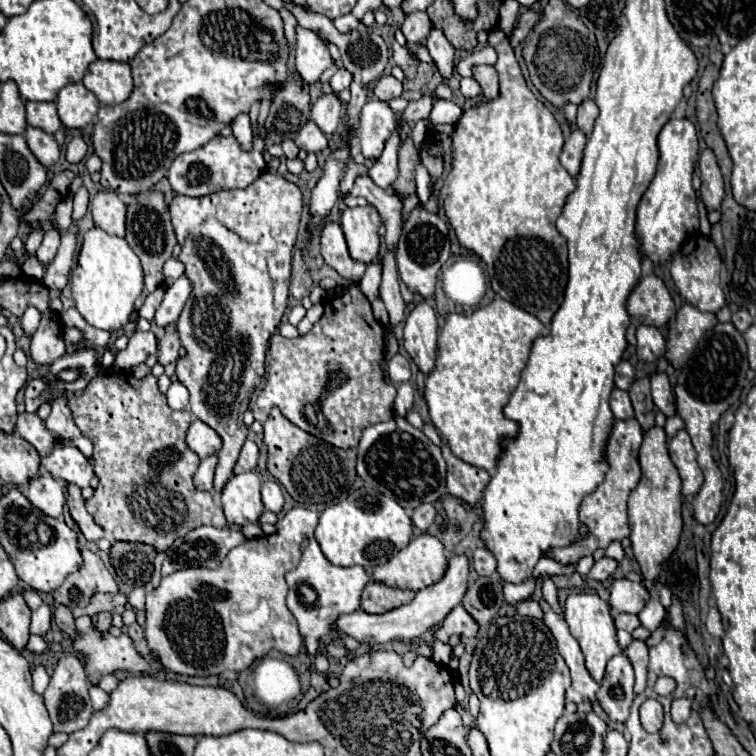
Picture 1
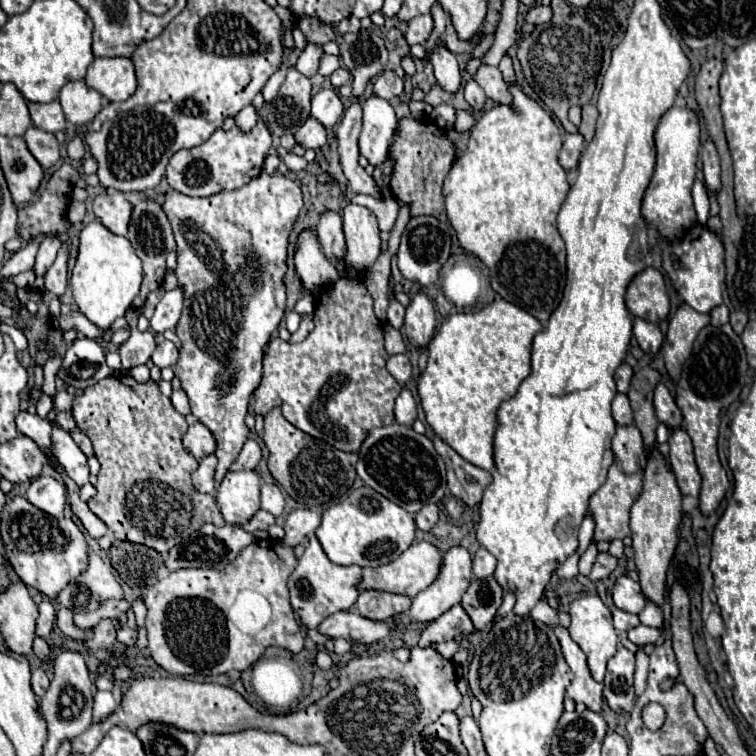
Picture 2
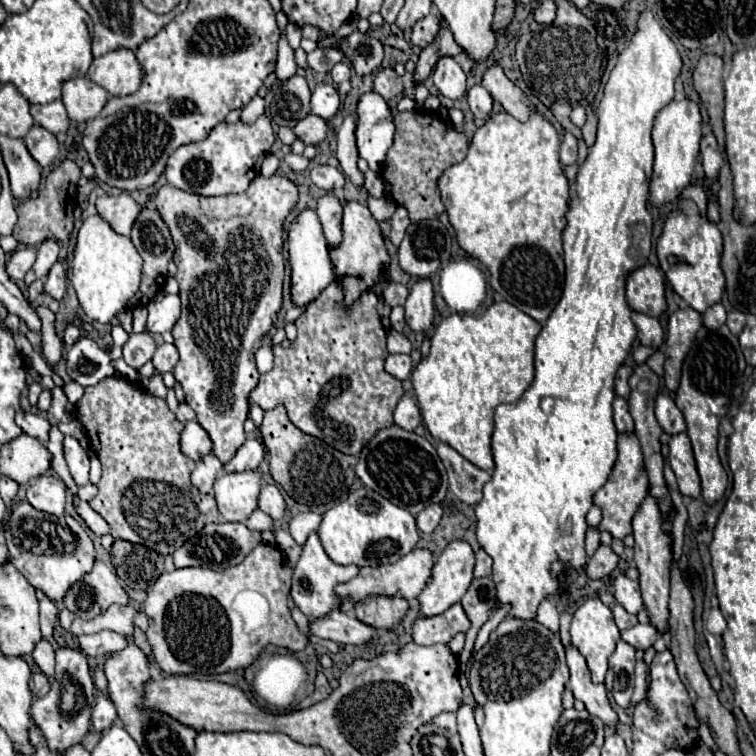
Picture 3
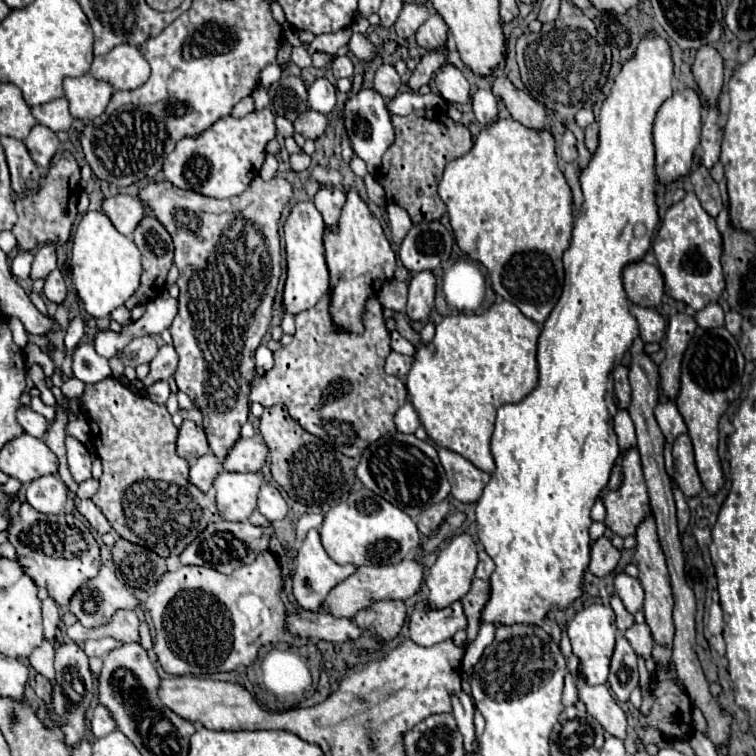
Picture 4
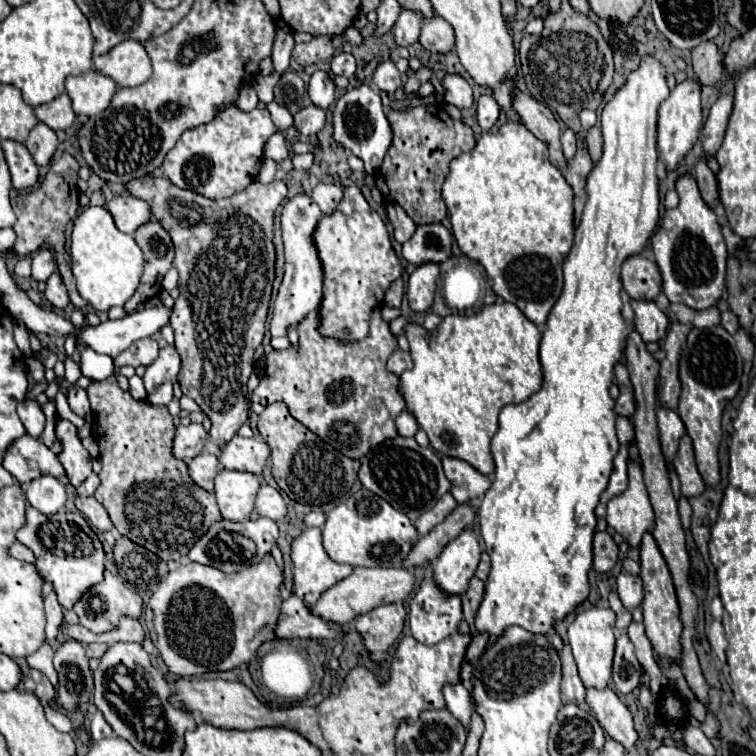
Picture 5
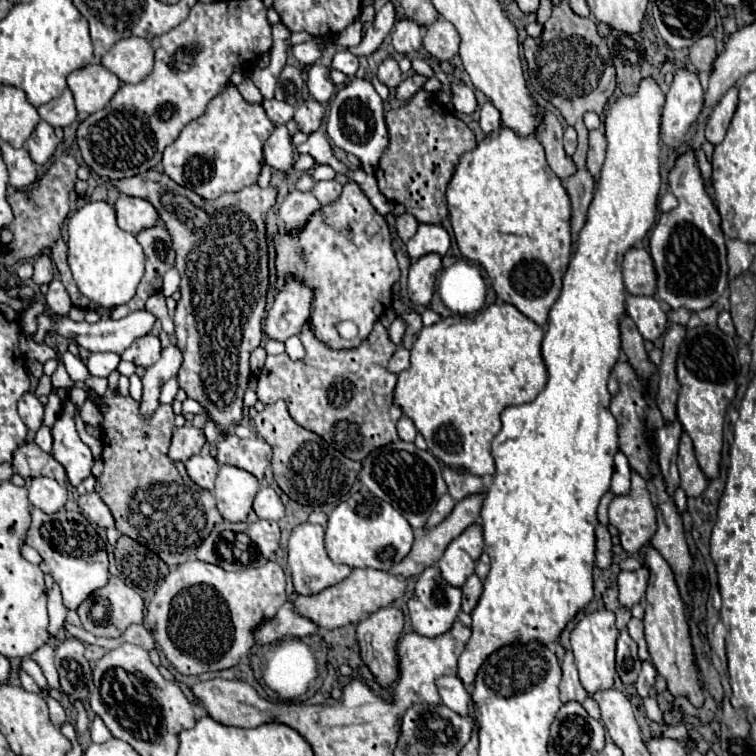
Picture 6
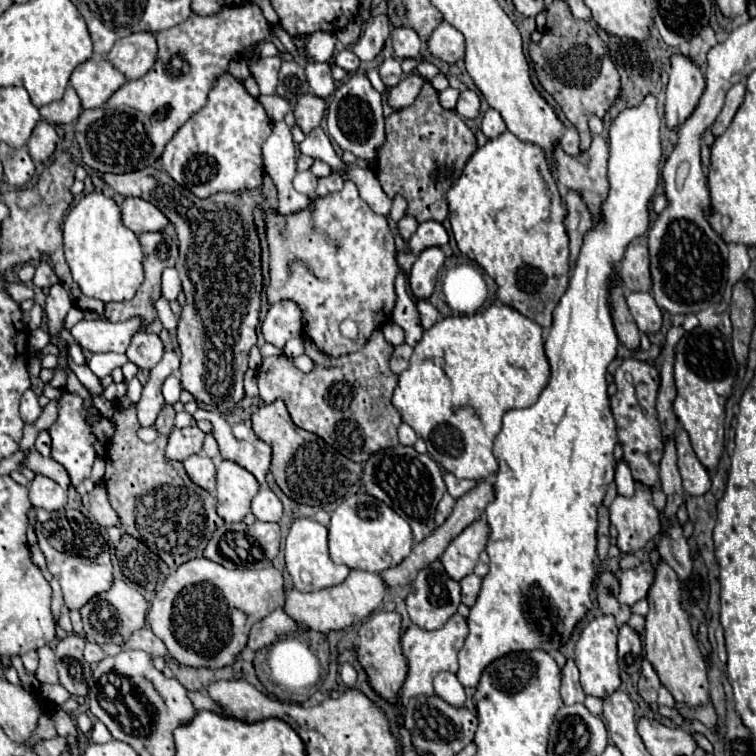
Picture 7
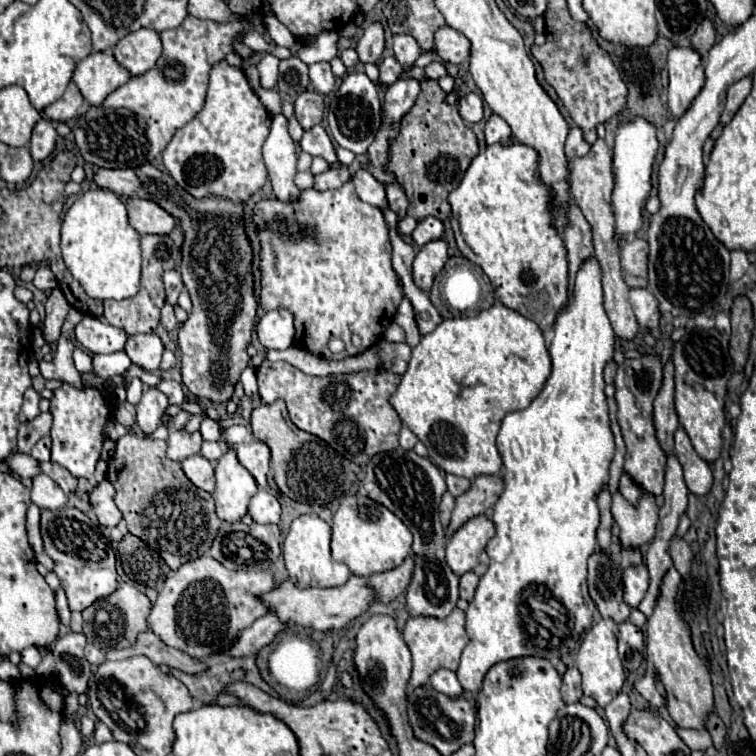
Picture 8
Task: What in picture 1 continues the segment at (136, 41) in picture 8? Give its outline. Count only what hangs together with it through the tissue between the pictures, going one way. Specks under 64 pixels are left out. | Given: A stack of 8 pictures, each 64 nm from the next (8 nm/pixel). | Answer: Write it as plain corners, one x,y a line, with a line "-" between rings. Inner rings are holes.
96,60
88,66
82,84
104,106
122,104
132,92
130,64
114,60

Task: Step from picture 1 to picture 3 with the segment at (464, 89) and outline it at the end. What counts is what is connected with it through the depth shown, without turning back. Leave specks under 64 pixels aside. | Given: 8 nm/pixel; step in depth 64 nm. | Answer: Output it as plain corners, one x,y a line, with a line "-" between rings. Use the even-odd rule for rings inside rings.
474,84
474,86
468,88
466,100
468,100
468,106
470,106
470,110
474,112
476,118
486,120
490,116
490,112
492,112
492,96
480,84

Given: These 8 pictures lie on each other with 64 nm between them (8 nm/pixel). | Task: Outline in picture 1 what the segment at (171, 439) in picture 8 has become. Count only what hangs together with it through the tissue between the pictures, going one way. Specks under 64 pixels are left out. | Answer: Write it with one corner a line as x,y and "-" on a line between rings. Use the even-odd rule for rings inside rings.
194,420
188,428
186,444
200,456
206,458
210,454
216,454
222,448
222,438
202,420

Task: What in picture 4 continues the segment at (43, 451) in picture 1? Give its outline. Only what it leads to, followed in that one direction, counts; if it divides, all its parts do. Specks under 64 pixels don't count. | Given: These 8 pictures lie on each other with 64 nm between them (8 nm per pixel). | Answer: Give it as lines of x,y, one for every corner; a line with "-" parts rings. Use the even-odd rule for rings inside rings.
20,406
16,412
16,418
26,434
30,434
34,438
44,438
46,430
48,430
48,420
42,414
36,414
30,406
-
72,418
66,425
65,432
83,444
86,444
90,438
90,428
87,420
83,418

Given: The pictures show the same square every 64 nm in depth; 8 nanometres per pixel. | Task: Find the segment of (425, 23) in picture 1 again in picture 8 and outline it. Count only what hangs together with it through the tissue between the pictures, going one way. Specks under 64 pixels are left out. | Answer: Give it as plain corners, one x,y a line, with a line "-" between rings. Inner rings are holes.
442,26
434,34
434,52
444,62
462,64
470,58
470,42
466,40
466,36
462,36
462,32
450,26

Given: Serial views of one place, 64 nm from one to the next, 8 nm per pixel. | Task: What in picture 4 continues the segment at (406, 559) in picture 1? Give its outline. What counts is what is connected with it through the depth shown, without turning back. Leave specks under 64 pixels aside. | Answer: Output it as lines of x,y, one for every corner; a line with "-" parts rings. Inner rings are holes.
402,560
392,566
360,566
356,574
340,582
332,588
324,602
324,610
332,612
334,616
346,616
354,618
354,614
362,608
366,608
374,600
408,600
412,598
424,580
424,566
418,560

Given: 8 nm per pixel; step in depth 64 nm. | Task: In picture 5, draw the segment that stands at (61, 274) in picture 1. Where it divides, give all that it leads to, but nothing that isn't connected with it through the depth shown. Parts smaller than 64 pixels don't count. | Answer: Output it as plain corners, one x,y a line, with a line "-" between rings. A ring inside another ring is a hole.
54,272
48,280
46,280
46,290
44,290
44,296
46,300
54,306
54,308
66,308
68,306
68,290
60,278
58,272

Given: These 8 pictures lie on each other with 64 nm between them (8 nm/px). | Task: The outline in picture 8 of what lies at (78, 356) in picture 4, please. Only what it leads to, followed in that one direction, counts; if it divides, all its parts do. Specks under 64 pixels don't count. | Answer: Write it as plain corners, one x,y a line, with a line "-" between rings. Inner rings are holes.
114,352
114,354
96,354
92,358
92,368
94,374
108,380
112,376
124,374
124,370
130,366
130,358
126,356
126,352

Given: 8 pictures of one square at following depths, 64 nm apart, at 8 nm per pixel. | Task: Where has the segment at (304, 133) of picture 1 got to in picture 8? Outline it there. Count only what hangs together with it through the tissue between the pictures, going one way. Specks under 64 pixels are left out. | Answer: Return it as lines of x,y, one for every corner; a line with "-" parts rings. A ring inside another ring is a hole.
314,90
302,92
294,102
294,114
300,126
304,130
310,130
314,124
320,124
324,116
324,96

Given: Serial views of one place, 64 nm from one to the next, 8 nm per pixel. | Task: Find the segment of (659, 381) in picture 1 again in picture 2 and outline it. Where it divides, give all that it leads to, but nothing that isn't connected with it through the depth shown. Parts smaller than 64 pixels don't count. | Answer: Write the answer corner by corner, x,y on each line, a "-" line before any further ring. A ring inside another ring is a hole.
658,382
658,386
654,388
654,408
656,408
656,416
660,422
664,422
668,428
680,428
682,414
670,390
662,382

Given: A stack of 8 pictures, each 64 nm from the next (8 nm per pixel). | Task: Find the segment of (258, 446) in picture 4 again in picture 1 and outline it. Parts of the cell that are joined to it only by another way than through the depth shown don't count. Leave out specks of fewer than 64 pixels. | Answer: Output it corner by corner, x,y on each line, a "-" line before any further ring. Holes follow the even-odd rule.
246,440
244,446
242,446
242,452
240,452
240,458
238,458
236,466
234,466
234,474
254,470
256,462
258,462
258,446
252,440

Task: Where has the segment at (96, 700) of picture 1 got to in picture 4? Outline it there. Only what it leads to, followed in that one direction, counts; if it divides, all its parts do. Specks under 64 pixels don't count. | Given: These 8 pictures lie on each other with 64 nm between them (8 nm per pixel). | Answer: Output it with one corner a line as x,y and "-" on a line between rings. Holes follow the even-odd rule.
98,704
94,708
94,714
92,714
92,720
90,720
90,728
94,732
96,738
102,738
110,732
116,730
116,724
114,724
114,718
110,716
110,712
106,712
106,706

